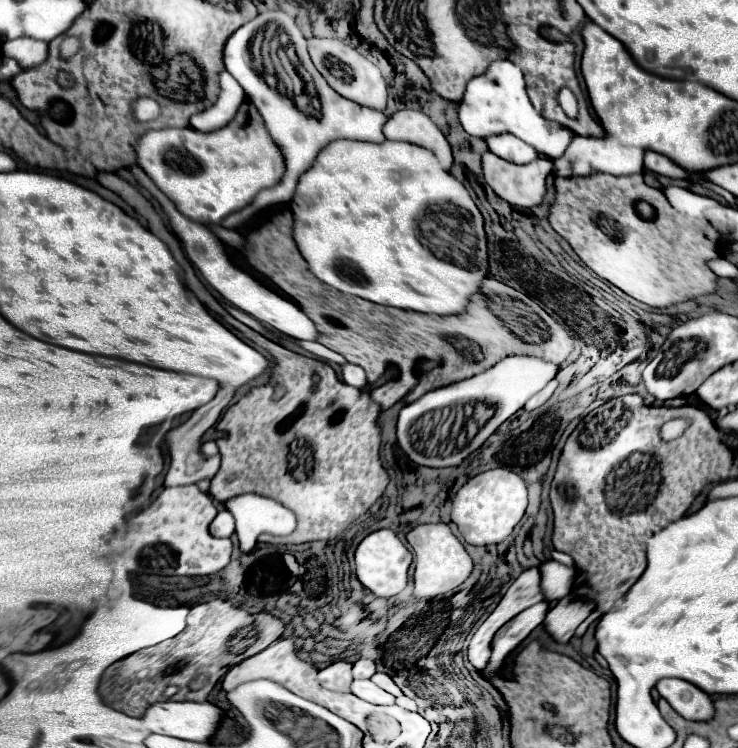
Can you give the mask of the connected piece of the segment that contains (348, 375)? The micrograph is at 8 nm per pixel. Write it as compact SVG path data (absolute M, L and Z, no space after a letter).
M344 364L342 366L342 378L346 384L358 388L358 390L364 390L368 386L368 380L366 380L366 372L360 368L360 366L354 366L354 364Z

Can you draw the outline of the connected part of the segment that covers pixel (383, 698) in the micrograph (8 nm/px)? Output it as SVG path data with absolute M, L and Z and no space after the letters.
M354 680L350 684L350 692L366 702L372 702L372 704L394 704L394 696L384 692L382 688L378 688L370 680Z

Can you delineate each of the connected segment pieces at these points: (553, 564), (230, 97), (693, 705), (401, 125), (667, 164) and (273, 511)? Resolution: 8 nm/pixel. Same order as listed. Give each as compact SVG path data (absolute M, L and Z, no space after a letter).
M546 560L538 566L542 570L542 592L548 602L558 602L572 592L576 571L556 560Z
M228 72L220 74L220 88L222 90L214 106L190 118L190 126L196 128L198 132L214 132L214 130L220 130L222 126L228 126L234 120L238 106L242 106L244 90Z
M664 678L656 684L656 690L686 720L708 722L714 718L714 700L686 680Z
M400 110L392 114L384 124L384 136L388 140L410 142L434 152L444 170L450 170L452 166L450 144L446 144L446 138L438 126L420 110Z
M646 152L644 154L644 166L646 166L646 170L668 176L668 178L688 178L688 176L692 176L658 152Z
M258 494L236 496L224 506L236 520L236 536L242 554L252 552L256 538L262 532L286 536L296 528L296 518L288 508L282 508L276 500Z

